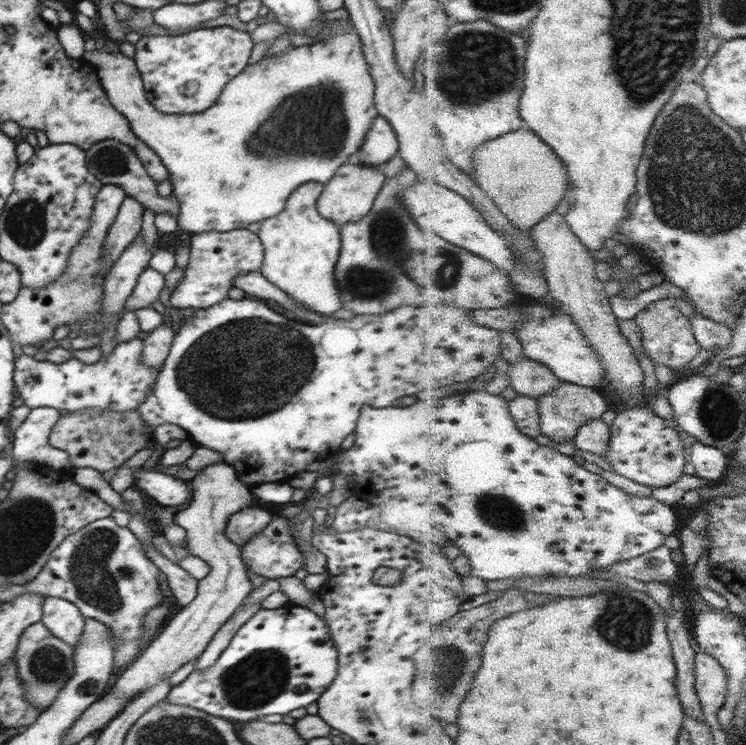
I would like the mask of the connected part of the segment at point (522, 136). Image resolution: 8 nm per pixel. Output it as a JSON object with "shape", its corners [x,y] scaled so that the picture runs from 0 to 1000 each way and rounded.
{"shape":[[[708,169],[654,189],[638,201],[637,213],[638,234],[633,236],[697,309],[714,309],[761,260],[765,235],[759,217]]]}

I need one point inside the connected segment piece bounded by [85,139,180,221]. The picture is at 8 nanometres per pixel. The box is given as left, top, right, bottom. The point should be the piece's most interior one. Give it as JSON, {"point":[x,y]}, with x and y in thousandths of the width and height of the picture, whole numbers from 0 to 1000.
{"point":[151,217]}

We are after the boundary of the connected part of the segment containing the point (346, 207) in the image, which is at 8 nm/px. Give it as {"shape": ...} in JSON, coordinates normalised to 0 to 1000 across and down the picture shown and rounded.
{"shape":[[[461,219],[436,247],[434,255],[426,264],[424,277],[429,290],[434,290],[437,295],[445,295],[454,305],[466,298],[480,298],[499,282],[499,274],[507,258],[512,255],[517,238],[519,232],[511,224]]]}

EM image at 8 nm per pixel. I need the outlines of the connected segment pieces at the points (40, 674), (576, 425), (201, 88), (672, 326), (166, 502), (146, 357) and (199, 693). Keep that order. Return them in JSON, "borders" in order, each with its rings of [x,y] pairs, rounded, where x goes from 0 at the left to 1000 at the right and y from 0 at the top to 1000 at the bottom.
{"borders":[[[[55,834],[32,846],[19,886],[24,894],[24,910],[32,921],[32,937],[43,948],[60,954],[71,945],[91,910],[97,910],[99,872],[101,868],[72,854]]],[[[756,511],[756,515],[723,534],[728,580],[740,588],[741,593],[764,593],[775,585],[783,569],[799,562],[806,562],[818,546],[812,534],[799,521],[769,515]]],[[[268,36],[243,48],[196,47],[181,60],[180,81],[197,133],[213,150],[265,153],[282,146],[300,114],[330,91],[340,60],[332,42]]],[[[902,400],[874,407],[866,416],[853,421],[853,431],[861,443],[863,467],[877,486],[890,489],[894,494],[917,494],[941,472],[941,462],[933,451],[929,428],[906,411]]],[[[186,627],[178,634],[178,639],[182,652],[220,681],[239,679],[257,667],[249,648],[227,636]]],[[[223,434],[201,444],[198,452],[192,456],[193,468],[188,477],[188,486],[213,494],[227,475],[233,452],[233,443]]],[[[395,811],[369,817],[354,813],[316,847],[287,894],[273,902],[257,902],[239,921],[233,921],[220,938],[225,944],[255,948],[316,970],[328,970],[357,958],[386,958],[397,950],[425,942],[452,906],[453,882],[433,828]]]]}

